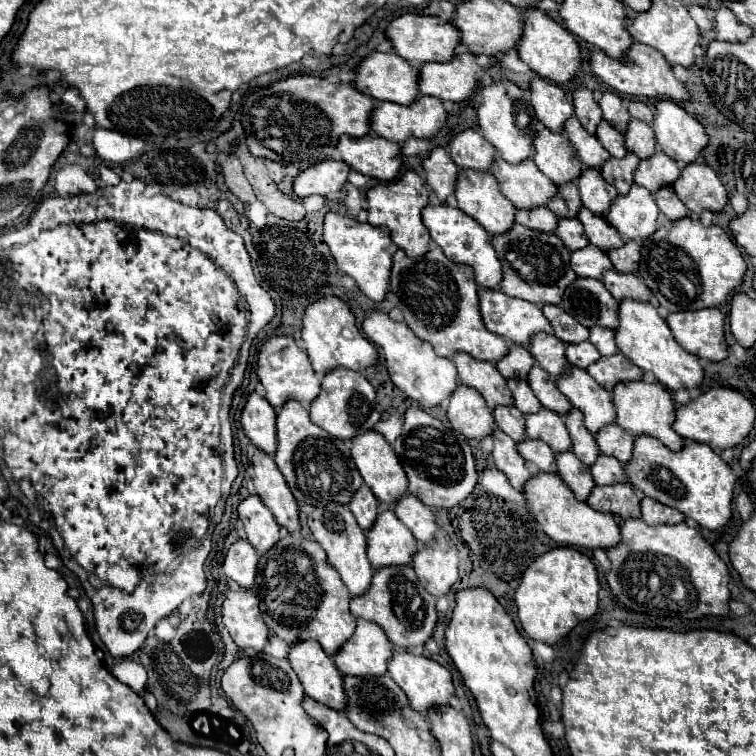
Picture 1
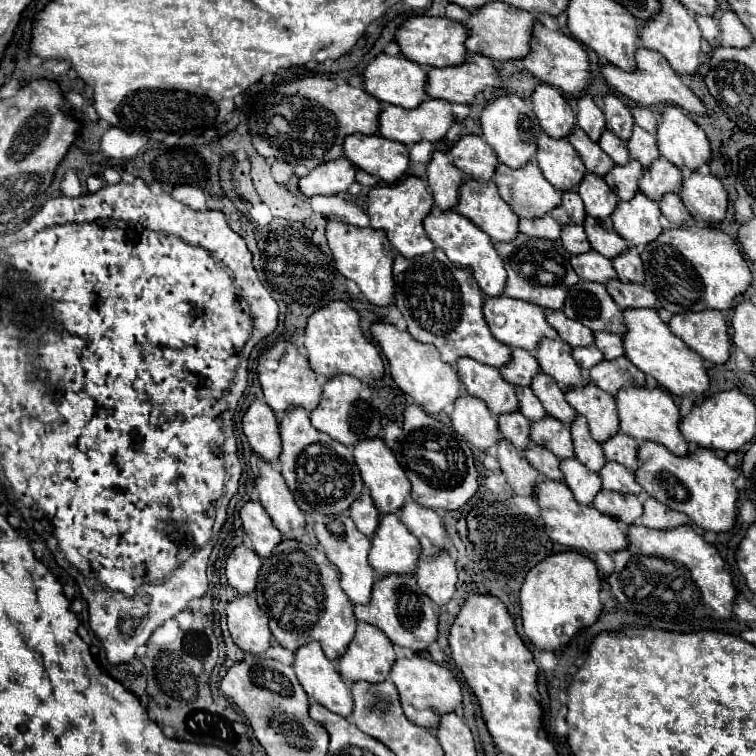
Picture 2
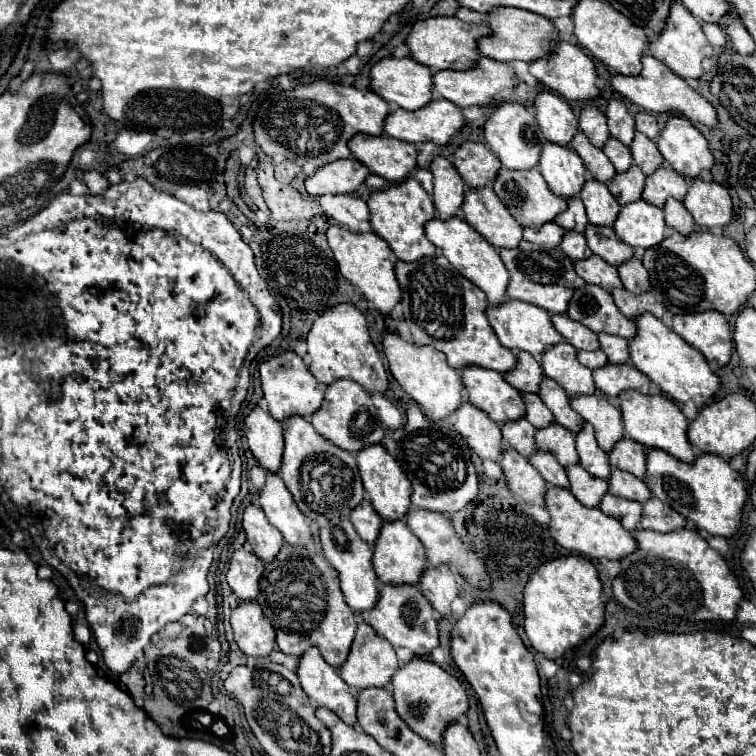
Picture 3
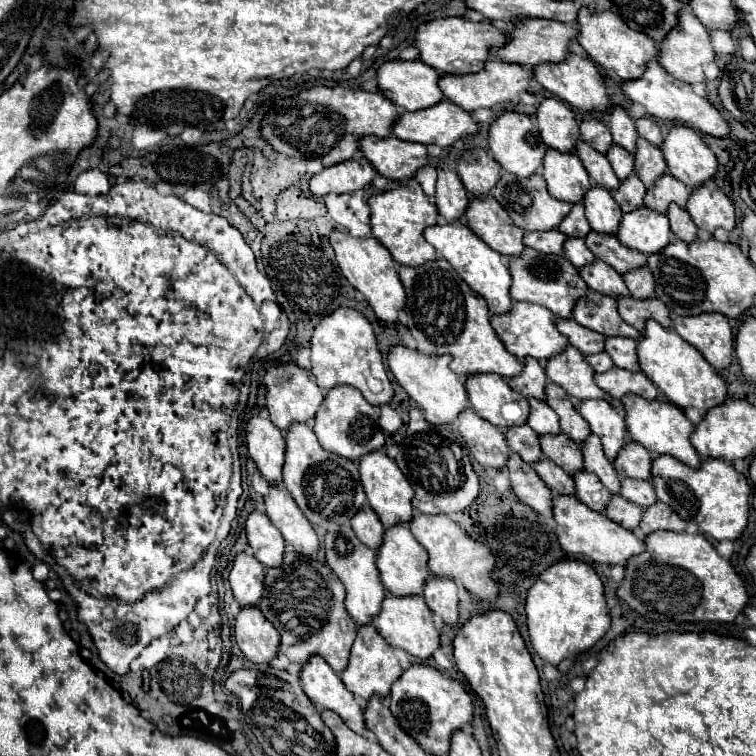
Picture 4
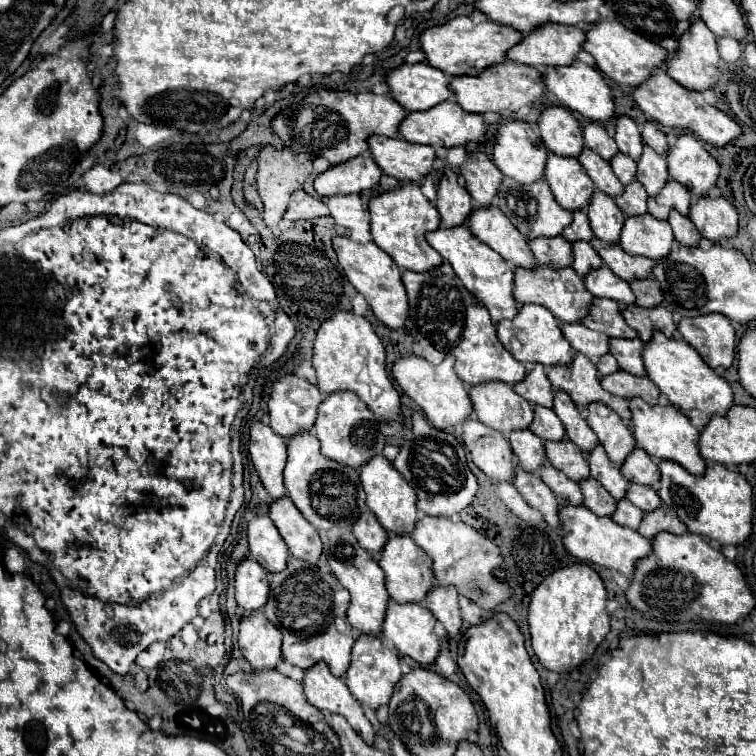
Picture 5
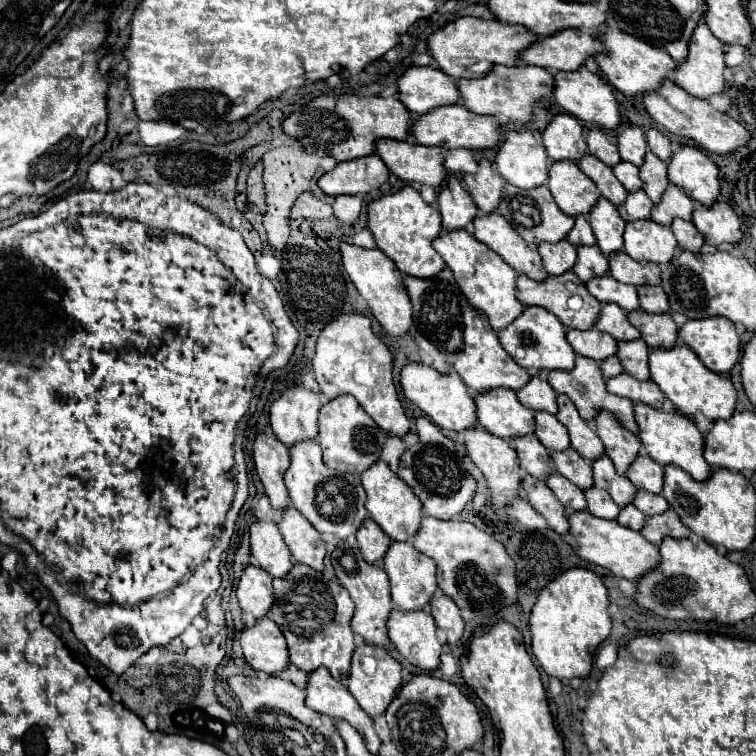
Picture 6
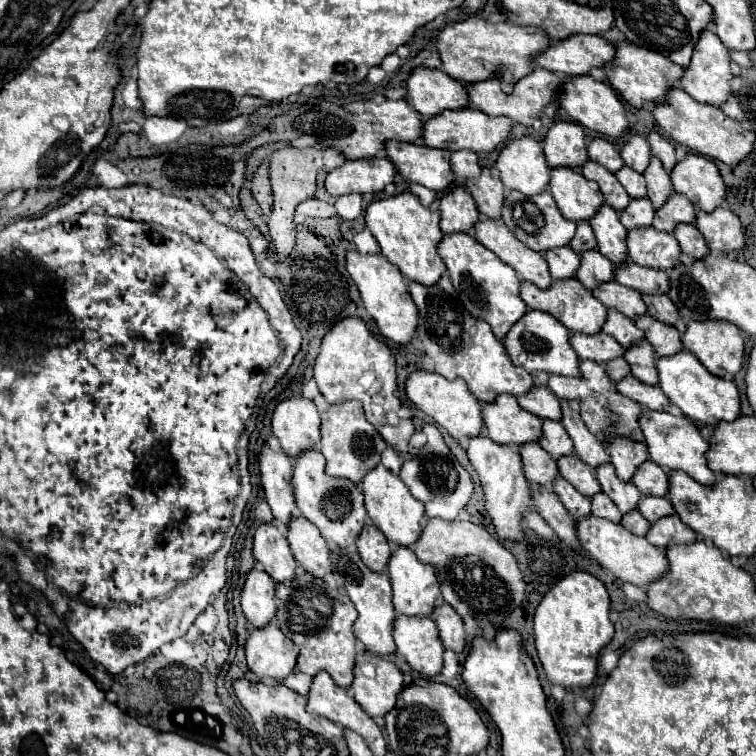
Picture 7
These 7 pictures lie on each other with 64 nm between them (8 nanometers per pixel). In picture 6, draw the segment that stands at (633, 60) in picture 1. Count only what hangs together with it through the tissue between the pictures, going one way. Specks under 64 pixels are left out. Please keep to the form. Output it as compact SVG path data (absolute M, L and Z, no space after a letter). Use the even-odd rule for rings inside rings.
M668 78L662 82L662 88L642 94L642 104L658 126L662 126L664 130L668 130L676 136L688 138L688 140L696 142L696 146L702 146L702 150L708 150L714 154L730 154L750 140L750 132L740 122L736 122L732 116L712 108L708 104L708 100L690 96L686 90L678 88L678 84L674 84Z

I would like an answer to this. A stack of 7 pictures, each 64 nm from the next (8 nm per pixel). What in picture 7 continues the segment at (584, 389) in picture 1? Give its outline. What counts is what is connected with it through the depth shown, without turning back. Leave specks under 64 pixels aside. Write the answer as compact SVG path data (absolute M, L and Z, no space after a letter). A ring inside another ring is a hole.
M610 436L606 440L606 452L610 454L610 462L614 464L618 478L626 482L630 482L638 464L648 458L646 444L630 440L626 436Z

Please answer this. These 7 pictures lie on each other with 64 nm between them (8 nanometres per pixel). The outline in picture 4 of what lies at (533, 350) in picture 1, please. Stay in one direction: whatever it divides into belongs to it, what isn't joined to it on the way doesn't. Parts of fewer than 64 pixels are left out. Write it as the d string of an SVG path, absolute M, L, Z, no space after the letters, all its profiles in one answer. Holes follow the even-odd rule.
M566 346L562 352L554 354L546 362L546 376L550 382L562 386L568 396L576 400L588 400L588 398L602 398L608 400L612 406L616 406L622 412L622 404L610 396L606 396L596 384L594 384L594 370L584 362L582 352L574 346Z

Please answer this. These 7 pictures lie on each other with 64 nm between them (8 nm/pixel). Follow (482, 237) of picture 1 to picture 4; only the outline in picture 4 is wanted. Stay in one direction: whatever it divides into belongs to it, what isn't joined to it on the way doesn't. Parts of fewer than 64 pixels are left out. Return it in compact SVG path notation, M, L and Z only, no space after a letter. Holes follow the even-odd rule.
M460 220L456 222L448 222L448 224L434 224L434 226L428 226L424 230L424 238L436 248L436 252L446 258L452 268L462 276L462 280L466 280L470 284L470 288L478 294L482 294L488 302L488 308L490 312L496 312L496 314L504 314L510 310L512 306L512 298L508 294L510 290L510 272L508 272L508 266L504 264L504 258L502 254L494 252L488 248L488 244L484 240L480 240L466 224L462 224Z

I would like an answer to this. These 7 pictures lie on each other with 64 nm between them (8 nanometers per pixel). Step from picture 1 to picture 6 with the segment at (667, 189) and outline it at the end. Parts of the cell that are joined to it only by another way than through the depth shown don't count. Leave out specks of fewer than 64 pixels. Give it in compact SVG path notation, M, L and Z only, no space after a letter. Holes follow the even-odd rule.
M676 218L672 224L670 224L676 240L678 240L678 246L682 250L690 250L690 252L700 252L702 244L704 244L704 238L702 234L696 230L696 226L688 220L682 220L682 218Z

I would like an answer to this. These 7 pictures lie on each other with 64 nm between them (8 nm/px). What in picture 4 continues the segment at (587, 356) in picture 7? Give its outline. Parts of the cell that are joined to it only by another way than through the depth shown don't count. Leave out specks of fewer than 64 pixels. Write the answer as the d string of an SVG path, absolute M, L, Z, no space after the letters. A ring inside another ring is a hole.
M560 318L556 322L556 328L568 338L568 342L578 348L582 354L596 354L604 350L604 336L580 326L578 322L574 322L572 318Z

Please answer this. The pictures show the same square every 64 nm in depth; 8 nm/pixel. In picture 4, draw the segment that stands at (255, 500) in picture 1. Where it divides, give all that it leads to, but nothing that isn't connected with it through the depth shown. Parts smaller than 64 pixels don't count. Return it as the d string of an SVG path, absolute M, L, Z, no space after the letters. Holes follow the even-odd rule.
M254 510L248 514L246 536L248 536L248 544L254 550L252 554L264 566L278 566L278 562L282 562L282 552L286 548L284 538L264 512Z

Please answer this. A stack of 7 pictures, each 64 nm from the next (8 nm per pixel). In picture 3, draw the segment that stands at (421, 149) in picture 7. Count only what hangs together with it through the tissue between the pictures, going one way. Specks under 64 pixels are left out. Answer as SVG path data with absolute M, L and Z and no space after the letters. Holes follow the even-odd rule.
M356 134L348 146L358 162L390 182L404 180L416 166L416 146L390 136Z

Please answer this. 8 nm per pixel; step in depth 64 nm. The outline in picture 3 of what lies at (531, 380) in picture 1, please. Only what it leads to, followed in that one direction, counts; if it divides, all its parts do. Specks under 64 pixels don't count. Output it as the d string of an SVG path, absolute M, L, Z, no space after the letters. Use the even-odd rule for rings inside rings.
M544 376L540 382L538 396L550 408L550 412L554 414L558 424L562 424L564 428L568 428L572 432L578 432L578 424L582 424L582 418L580 418L580 414L576 414L570 408L570 400L562 386L558 386L554 380Z

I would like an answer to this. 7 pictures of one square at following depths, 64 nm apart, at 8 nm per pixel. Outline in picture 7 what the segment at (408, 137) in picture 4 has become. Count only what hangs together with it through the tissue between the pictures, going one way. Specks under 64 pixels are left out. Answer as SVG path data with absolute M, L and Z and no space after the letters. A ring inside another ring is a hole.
M460 108L460 110L444 110L436 114L434 118L428 118L422 126L422 142L432 148L442 148L442 150L472 150L472 152L492 152L496 146L504 144L514 122L506 116L496 116L490 118L482 114L480 110L474 108Z

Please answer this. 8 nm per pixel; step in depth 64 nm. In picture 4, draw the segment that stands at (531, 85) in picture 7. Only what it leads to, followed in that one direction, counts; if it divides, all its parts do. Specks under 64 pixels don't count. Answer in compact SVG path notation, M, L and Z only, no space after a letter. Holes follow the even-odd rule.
M488 60L484 68L476 74L442 74L438 80L438 86L446 100L458 104L464 110L476 110L476 108L494 108L508 102L518 102L518 94L524 90L530 90L528 80L532 72L522 70L520 64L508 64L502 60Z

